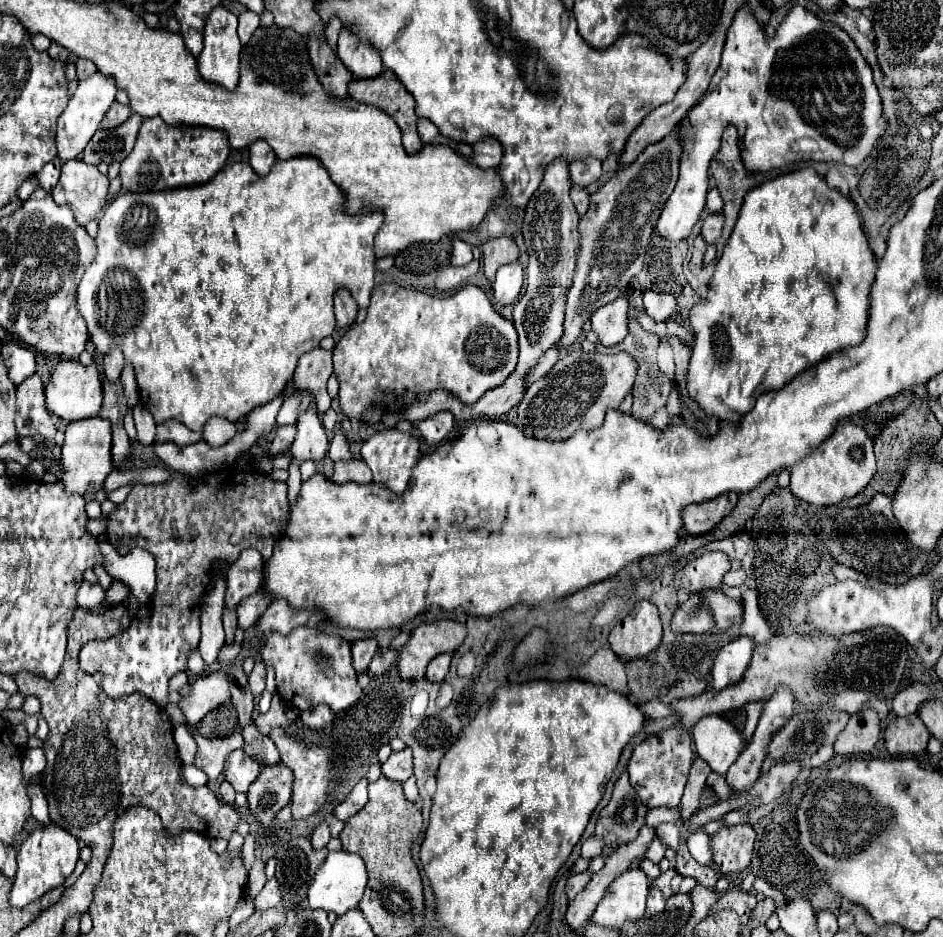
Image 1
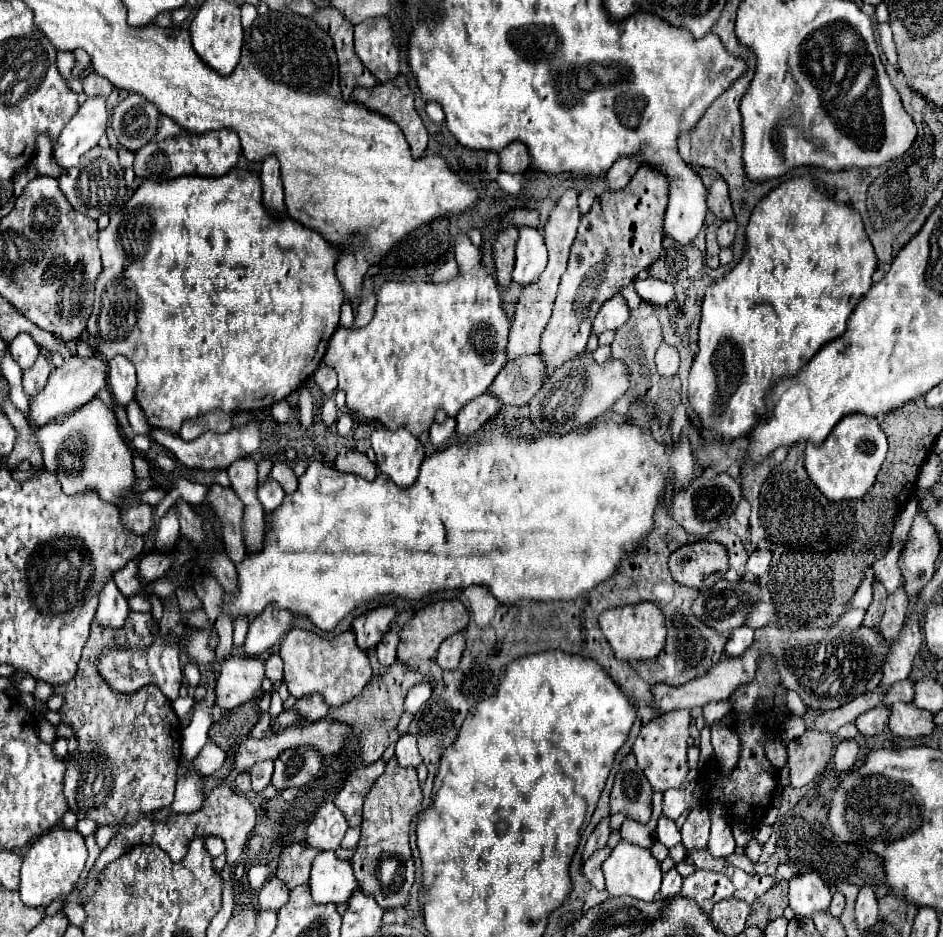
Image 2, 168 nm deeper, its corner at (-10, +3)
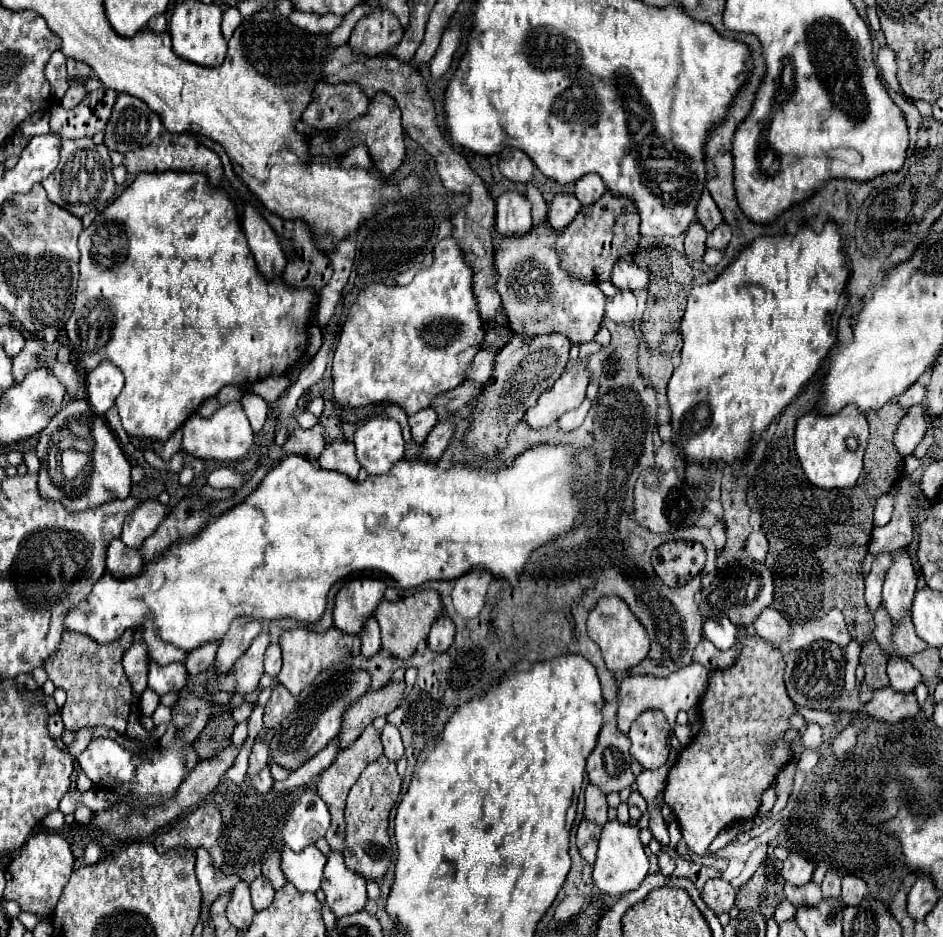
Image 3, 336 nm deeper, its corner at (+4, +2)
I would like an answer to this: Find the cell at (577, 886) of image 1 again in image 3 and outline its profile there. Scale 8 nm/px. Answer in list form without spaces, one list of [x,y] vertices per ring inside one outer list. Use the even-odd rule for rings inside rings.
[[[582,819],[578,825],[578,833],[576,833],[576,843],[580,849],[580,855],[588,861],[588,865],[594,863],[594,855],[596,855],[596,845],[598,845],[598,837],[600,837],[600,825],[596,825],[594,821]]]

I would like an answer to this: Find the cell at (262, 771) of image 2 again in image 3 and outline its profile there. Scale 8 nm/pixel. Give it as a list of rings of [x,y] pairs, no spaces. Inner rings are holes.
[[[270,767],[262,769],[262,771],[252,779],[252,785],[254,785],[254,789],[256,789],[258,793],[268,793],[268,791],[272,789],[272,785],[274,785],[274,779],[272,779],[272,775],[270,775]]]

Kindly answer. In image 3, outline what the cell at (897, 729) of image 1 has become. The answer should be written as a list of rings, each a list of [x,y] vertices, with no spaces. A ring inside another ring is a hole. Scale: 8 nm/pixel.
[[[892,687],[876,689],[872,701],[864,705],[864,711],[878,721],[902,721],[918,713],[918,701],[914,693],[896,693]]]

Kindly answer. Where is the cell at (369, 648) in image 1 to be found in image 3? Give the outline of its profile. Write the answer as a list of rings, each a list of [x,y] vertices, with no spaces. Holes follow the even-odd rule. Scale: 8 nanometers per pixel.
[[[374,577],[348,581],[334,599],[334,625],[350,635],[358,635],[364,621],[374,615],[374,609],[384,597],[386,583]]]

